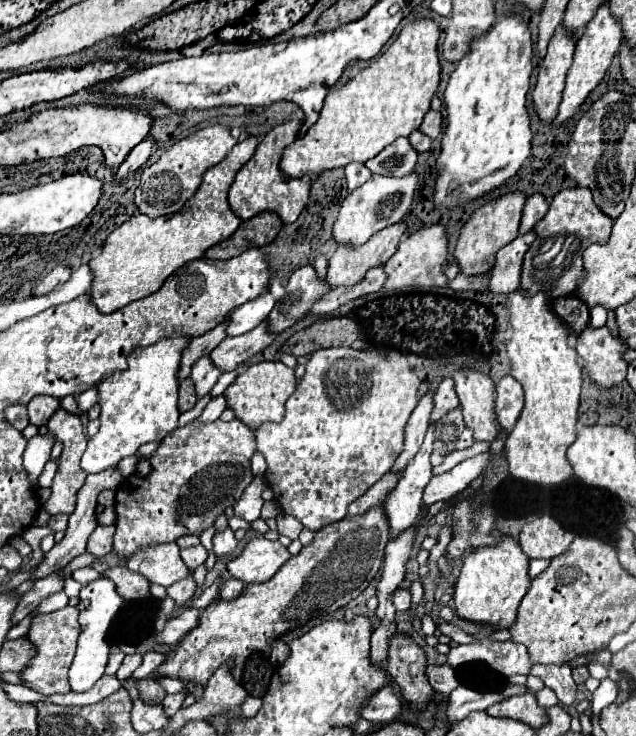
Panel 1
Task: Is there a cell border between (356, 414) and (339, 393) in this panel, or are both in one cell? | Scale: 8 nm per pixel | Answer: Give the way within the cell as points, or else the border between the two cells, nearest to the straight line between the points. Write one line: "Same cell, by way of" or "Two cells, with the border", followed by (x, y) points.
Same cell, by way of (347, 403)

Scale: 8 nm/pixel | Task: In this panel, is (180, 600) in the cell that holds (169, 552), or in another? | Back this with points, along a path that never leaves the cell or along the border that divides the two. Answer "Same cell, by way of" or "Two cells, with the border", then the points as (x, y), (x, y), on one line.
Two cells, with the border (167, 588), (170, 588), (172, 585), (174, 585), (174, 583), (180, 582), (181, 580), (190, 578), (192, 576)

